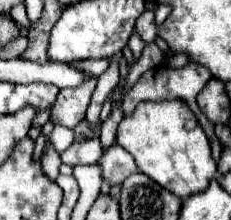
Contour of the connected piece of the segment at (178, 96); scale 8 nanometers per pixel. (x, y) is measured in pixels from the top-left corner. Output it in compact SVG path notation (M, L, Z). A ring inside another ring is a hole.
M189 62L187 66L183 68L153 68L153 70L147 70L139 80L137 84L129 90L127 94L127 102L125 102L125 114L131 114L135 110L135 106L143 100L151 100L151 102L161 102L161 100L183 100L191 112L197 116L201 128L207 132L207 118L201 114L199 106L197 106L197 94L207 86L207 82L211 80L213 76L203 68L203 66L197 66L193 62Z

